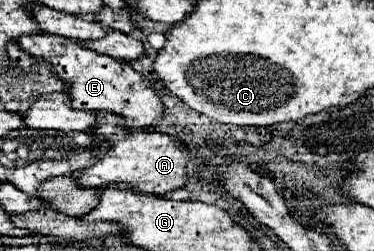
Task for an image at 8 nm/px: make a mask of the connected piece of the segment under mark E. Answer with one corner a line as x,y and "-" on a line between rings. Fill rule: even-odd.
32,35
20,37
18,45
34,57
42,57
46,63
52,65
52,73
58,75
62,81
70,83
70,97
74,109
86,111
114,111
128,119
128,125
136,131
148,131
152,123
164,117
164,103
156,95
150,81
132,69
128,61
100,55
94,49
86,49
82,43
74,39
60,39
60,35

